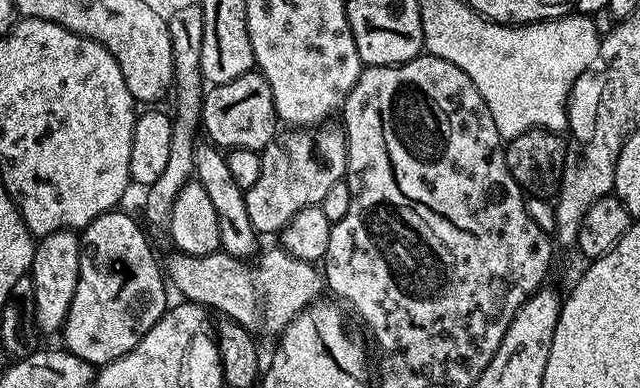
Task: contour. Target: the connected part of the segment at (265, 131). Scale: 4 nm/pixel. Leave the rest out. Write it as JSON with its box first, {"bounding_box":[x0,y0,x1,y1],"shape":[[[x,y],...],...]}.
{"bounding_box":[201,70,276,153],"shape":[[[257,70],[245,72],[240,78],[232,78],[232,82],[213,85],[202,98],[201,127],[211,136],[219,149],[247,148],[261,153],[262,149],[276,135],[276,113],[272,86]]]}

